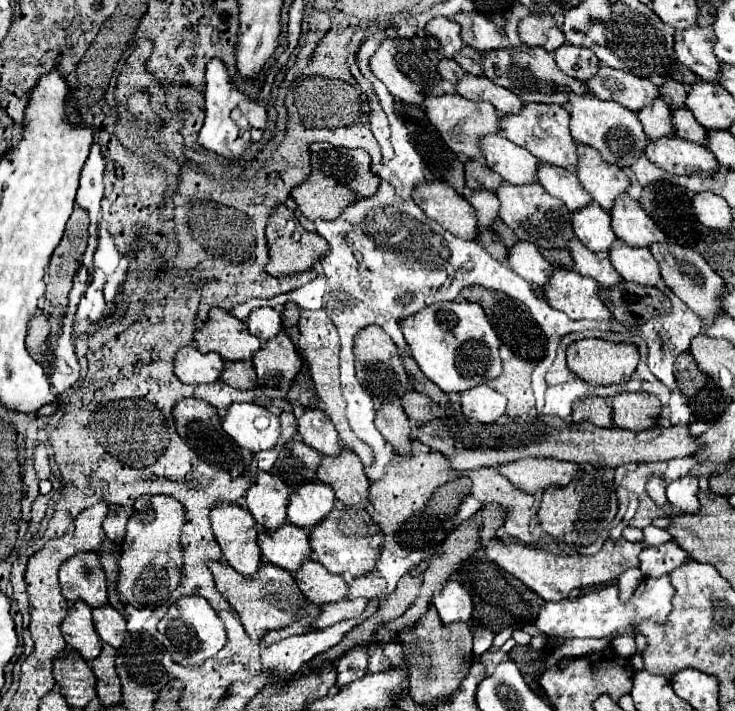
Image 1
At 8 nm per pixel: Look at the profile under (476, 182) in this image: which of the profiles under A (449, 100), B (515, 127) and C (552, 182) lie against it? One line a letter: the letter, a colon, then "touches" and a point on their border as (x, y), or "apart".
A: touches (473, 159)
B: apart
C: apart

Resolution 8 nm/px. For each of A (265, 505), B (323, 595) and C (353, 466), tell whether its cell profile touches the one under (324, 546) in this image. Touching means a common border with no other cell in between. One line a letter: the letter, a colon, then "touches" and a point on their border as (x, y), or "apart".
A: apart
B: touches (328, 569)
C: touches (351, 506)

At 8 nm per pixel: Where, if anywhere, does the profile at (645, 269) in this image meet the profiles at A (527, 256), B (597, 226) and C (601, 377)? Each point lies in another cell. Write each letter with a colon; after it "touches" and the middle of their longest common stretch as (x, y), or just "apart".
A: apart
B: touches (611, 247)
C: apart

